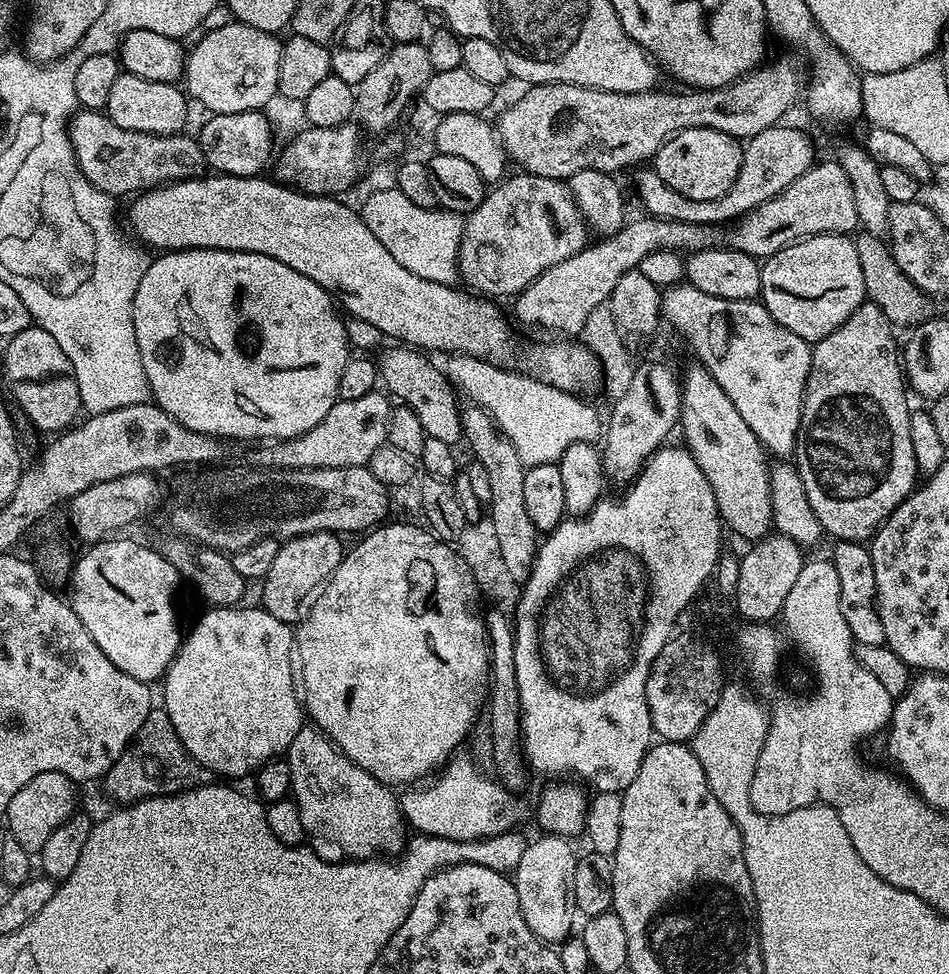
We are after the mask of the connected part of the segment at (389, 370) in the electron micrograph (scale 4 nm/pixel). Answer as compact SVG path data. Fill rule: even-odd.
M411 346L388 347L385 347L378 356L378 376L383 387L393 397L396 395L397 401L401 405L408 407L418 416L425 436L438 438L441 442L453 446L459 445L458 442L461 443L462 440L462 429L460 427L462 404L459 404L461 401L458 399L458 393L452 387L447 376L444 375L441 365L435 364L432 360L427 360L427 358L432 358Z

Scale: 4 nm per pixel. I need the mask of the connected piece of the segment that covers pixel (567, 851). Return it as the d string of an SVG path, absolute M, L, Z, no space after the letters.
M540 834L537 840L533 839L526 846L526 854L522 854L522 862L518 862L514 873L514 883L518 902L522 906L522 914L526 918L526 926L549 946L559 945L573 935L572 916L574 917L574 901L572 887L574 886L574 866L576 865L577 853L572 853L572 848L563 836Z

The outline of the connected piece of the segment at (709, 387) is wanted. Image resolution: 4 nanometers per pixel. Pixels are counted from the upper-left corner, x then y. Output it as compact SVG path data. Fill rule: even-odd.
M692 362L684 376L682 372L678 428L681 433L684 431L683 443L688 453L696 459L714 490L723 527L747 542L762 540L769 535L774 525L770 502L770 460L766 449L754 430L746 426L734 402L726 398L726 390L714 382L699 362Z

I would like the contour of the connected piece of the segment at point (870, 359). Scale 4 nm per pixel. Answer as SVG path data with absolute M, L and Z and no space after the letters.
M865 302L856 307L854 314L850 314L850 318L846 318L846 322L842 322L842 326L838 326L838 330L826 334L826 338L812 344L812 365L804 391L804 409L800 411L794 463L802 478L802 486L806 486L806 498L810 498L810 507L813 508L814 514L818 514L818 522L823 526L825 533L829 537L836 536L832 538L837 541L867 541L918 484L918 479L916 480L916 444L912 441L912 416L908 413L908 400L904 397L906 377L902 371L902 352L898 347L898 340L896 344L892 333L894 333L894 327L886 318L886 314L882 314L882 310L878 310L878 306Z

